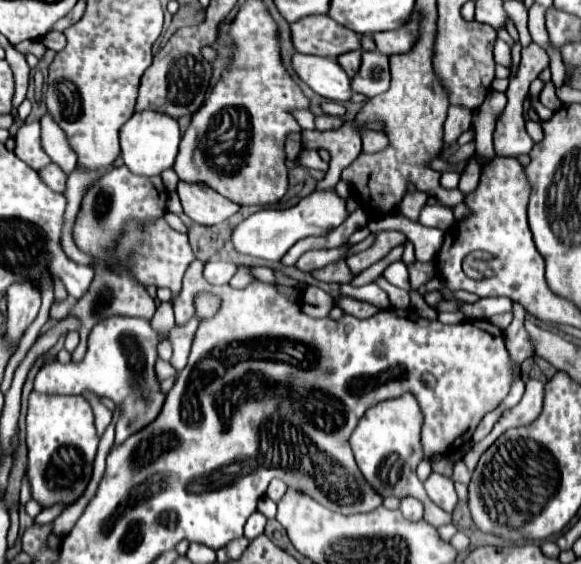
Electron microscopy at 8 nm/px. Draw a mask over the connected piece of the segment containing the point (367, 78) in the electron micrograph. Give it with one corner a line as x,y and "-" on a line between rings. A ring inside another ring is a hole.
363,51
361,67
351,77
351,93
365,97
381,95
389,89
389,57
379,51

